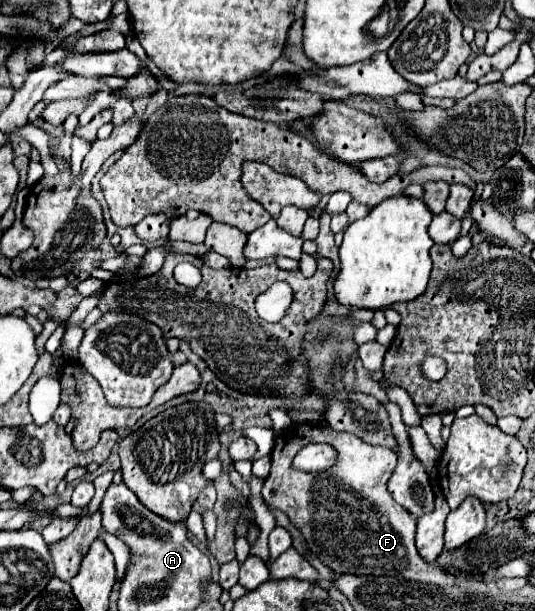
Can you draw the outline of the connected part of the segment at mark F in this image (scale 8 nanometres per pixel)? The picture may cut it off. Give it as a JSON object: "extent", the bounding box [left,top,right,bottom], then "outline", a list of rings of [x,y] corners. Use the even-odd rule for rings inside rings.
{"extent":[263,424,487,594],"outline":[[[291,424],[281,434],[275,436],[275,446],[271,450],[271,470],[263,482],[263,500],[273,508],[289,516],[289,520],[301,530],[311,552],[337,574],[373,574],[373,576],[403,576],[405,580],[415,580],[423,584],[447,586],[457,584],[459,588],[487,594],[487,586],[481,580],[467,580],[467,576],[455,576],[455,570],[447,572],[439,566],[427,564],[415,548],[415,518],[393,500],[387,490],[387,480],[391,478],[397,464],[397,454],[383,446],[371,446],[351,432],[337,432],[329,426],[311,424]],[[307,444],[331,444],[337,450],[337,466],[327,472],[295,472],[291,468],[293,456]]]}

